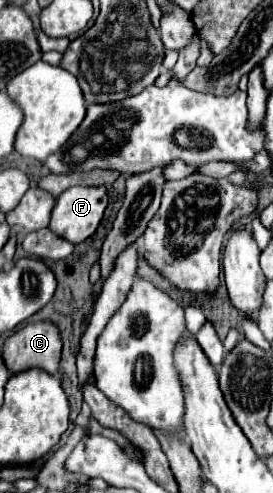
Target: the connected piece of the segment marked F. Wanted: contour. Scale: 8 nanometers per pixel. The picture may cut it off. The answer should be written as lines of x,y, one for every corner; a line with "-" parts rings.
69,187
57,197
49,227
73,245
83,243
99,227
107,201
105,187

